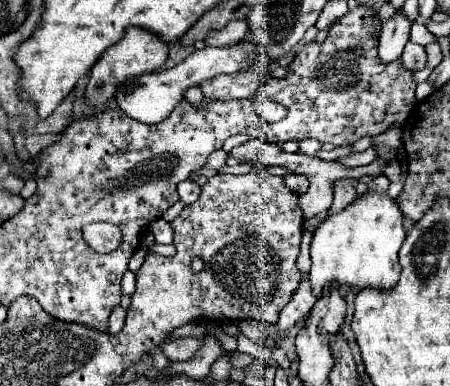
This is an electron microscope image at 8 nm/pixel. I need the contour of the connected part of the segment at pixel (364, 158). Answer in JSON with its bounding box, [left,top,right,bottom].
[337,147,377,167]

